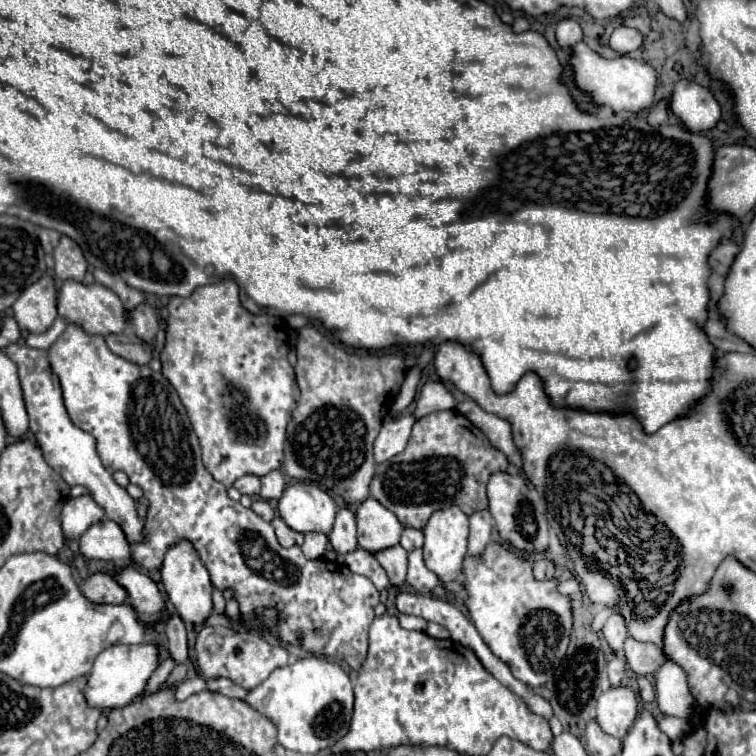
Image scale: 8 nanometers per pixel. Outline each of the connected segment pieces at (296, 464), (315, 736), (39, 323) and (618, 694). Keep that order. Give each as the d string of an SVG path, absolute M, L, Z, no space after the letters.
M306 325L298 333L296 341L296 377L300 385L300 401L292 411L292 419L286 431L284 445L284 471L298 481L314 481L338 495L348 503L360 503L368 497L368 485L374 477L376 461L372 455L374 439L382 427L384 415L388 413L396 389L400 389L406 377L404 359L396 353L350 353L344 345L330 341L314 325Z
M304 657L292 665L272 671L270 677L262 685L252 689L244 701L276 725L278 743L284 749L298 753L320 753L342 739L346 731L350 731L350 719L354 713L354 685L340 663L324 657Z
M50 275L32 283L14 303L14 317L22 329L30 333L44 333L56 319L56 297L58 289Z
M618 685L598 697L596 721L608 735L624 739L638 713L638 699L632 687Z

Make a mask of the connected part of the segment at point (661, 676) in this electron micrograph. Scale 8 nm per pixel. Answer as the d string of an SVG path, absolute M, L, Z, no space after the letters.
M666 661L654 673L656 703L664 715L690 719L696 709L696 699L690 695L690 685L682 667L674 661Z

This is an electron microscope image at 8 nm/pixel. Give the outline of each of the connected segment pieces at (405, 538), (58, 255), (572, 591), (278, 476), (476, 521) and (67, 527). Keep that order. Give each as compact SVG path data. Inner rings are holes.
M404 525L400 545L402 545L406 551L410 551L410 549L416 549L416 547L422 547L422 543L424 543L424 535L422 535L422 531Z
M62 237L58 247L54 249L54 261L56 261L56 277L66 281L66 279L74 279L74 281L82 281L84 273L86 273L86 259L82 255L82 249L78 247L78 243L74 243L70 237Z
M575 579L575 581L563 581L562 584L558 586L558 591L563 595L570 595L573 599L572 606L576 606L576 598L579 596L579 593L581 593L582 588Z
M280 469L266 473L264 477L260 477L260 481L262 481L262 491L260 491L262 499L280 499L284 483L286 483L284 473Z
M488 509L474 511L470 515L470 537L468 537L468 553L480 555L484 547L490 543L492 535L492 515Z
M84 493L76 499L66 501L60 515L62 531L66 539L78 539L90 525L98 523L102 517L104 517L102 507L98 507L98 503L90 499L90 493Z

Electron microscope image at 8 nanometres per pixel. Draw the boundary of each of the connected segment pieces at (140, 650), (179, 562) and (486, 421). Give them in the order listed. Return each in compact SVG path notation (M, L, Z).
M140 643L140 645L112 645L104 649L88 675L88 685L84 689L88 705L98 709L116 709L132 703L138 695L144 693L148 679L158 667L158 645Z
M182 539L182 543L174 543L174 547L168 547L164 561L162 561L162 583L166 587L170 601L176 607L178 615L184 621L202 623L212 613L210 575L208 575L204 563L202 563L198 551L194 551L194 545L188 539Z
M462 401L456 407L458 413L462 413L464 417L468 417L486 437L488 441L506 455L512 471L522 471L522 455L512 439L512 431L510 431L510 423L506 423L504 419L490 415L488 411L482 411L474 401Z

